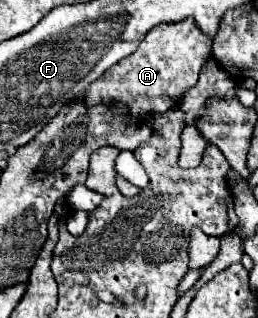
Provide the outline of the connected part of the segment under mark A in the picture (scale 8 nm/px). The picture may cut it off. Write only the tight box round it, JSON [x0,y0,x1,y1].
[85,20,211,124]

